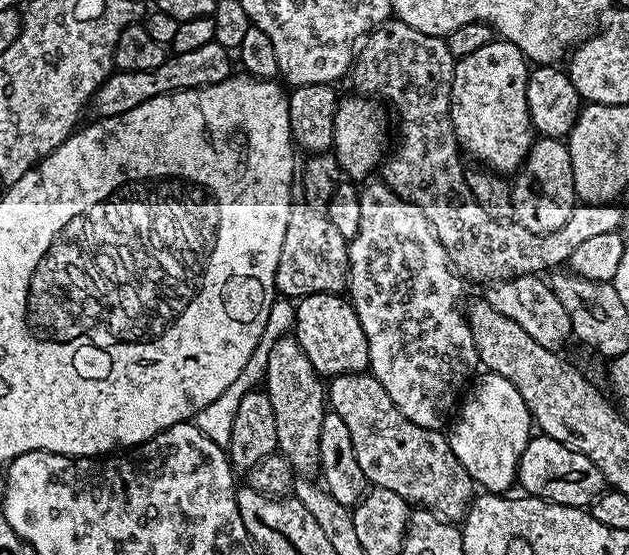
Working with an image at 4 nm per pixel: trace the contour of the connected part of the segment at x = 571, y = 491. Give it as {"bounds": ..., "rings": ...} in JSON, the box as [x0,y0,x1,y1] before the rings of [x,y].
{"bounds":[517,433,605,508],"rings":[[[542,433],[531,437],[520,455],[517,483],[523,486],[532,499],[543,499],[547,503],[556,503],[566,507],[590,508],[596,497],[603,494],[605,480],[601,469],[585,457],[585,453],[577,453],[561,441],[551,439]]]}

